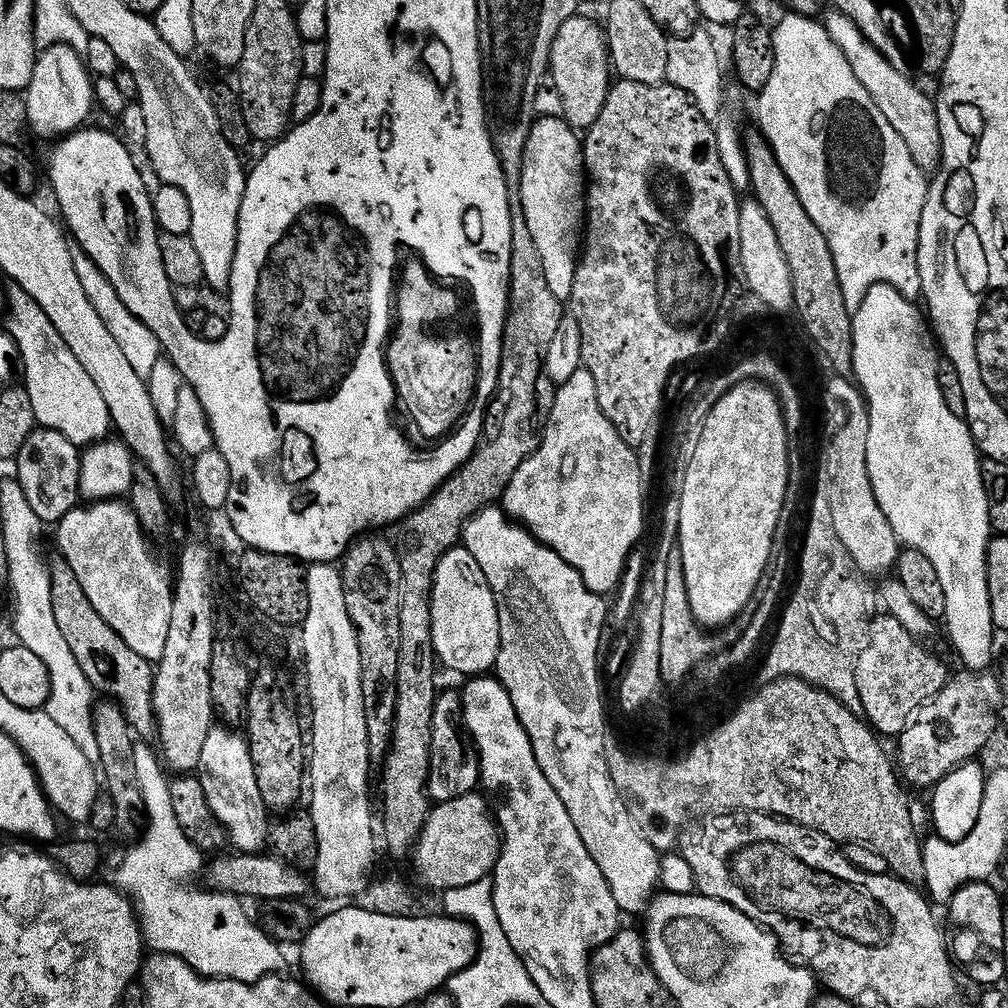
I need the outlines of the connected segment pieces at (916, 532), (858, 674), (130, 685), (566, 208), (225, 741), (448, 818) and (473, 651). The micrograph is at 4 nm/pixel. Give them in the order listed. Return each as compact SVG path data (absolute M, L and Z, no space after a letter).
M875 284L870 286L870 290L866 290L866 294L862 298L862 302L858 306L858 310L852 313L852 370L851 375L856 376L856 380L860 383L860 388L864 391L864 397L862 397L863 403L866 405L868 410L868 433L866 434L866 470L870 474L870 486L874 490L874 498L878 498L878 506L882 506L882 512L886 514L886 518L890 522L890 526L894 530L897 541L901 545L918 550L922 554L926 554L926 559L934 565L934 571L938 573L938 583L942 586L942 594L946 597L946 606L944 607L944 615L942 617L942 623L944 628L948 631L948 640L952 643L952 648L956 651L956 656L961 660L965 669L973 672L983 672L989 667L988 663L992 660L992 635L994 635L994 629L992 626L992 615L990 614L990 594L988 593L988 587L986 586L986 550L988 549L988 541L990 539L990 525L988 522L988 491L984 488L984 474L982 471L982 456L976 447L976 441L972 438L972 431L968 429L967 423L959 415L956 416L948 409L948 400L944 397L944 392L940 389L940 372L936 369L936 352L938 356L938 344L934 339L934 333L930 327L929 321L926 319L925 313L920 312L916 309L917 305L913 301L906 299L902 293L899 292L894 286L889 284Z
M877 614L868 625L868 641L858 654L854 682L858 686L859 711L881 737L899 737L900 731L911 721L912 711L938 694L944 681L949 679L947 666L920 644L923 643L893 616Z
M64 559L51 561L52 569L52 601L54 602L54 618L58 621L58 630L62 630L62 638L70 646L78 667L90 682L90 686L103 694L107 699L116 701L122 714L128 720L133 733L140 738L148 738L156 731L156 714L152 705L152 687L154 686L153 661L142 658L142 654L134 654L116 631L98 614L86 596L86 590L78 584L74 570Z
M536 116L533 119L526 150L522 150L520 189L522 214L538 245L546 286L550 286L554 298L567 301L572 295L574 270L586 223L586 173L581 137L563 116Z
M214 726L206 734L198 779L214 818L218 818L230 844L236 847L233 849L244 854L256 854L263 849L260 847L268 844L270 813L264 807L262 794L258 794L258 782L254 778L247 739L236 732L239 731L228 726Z
M479 791L467 792L453 800L441 804L433 803L428 809L428 818L424 823L420 836L416 840L414 857L416 856L416 876L428 888L443 890L454 886L466 886L469 882L485 879L496 867L500 856L502 832L497 821L488 813L488 804L479 796Z
M462 546L446 550L432 575L430 630L437 661L450 671L484 674L495 665L500 635L494 594L482 574L482 566Z

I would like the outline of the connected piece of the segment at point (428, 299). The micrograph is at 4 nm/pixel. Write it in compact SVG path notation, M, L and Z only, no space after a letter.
M412 259L405 264L403 261L398 268L398 279L394 284L394 327L384 349L384 359L388 372L392 375L399 403L404 403L409 414L416 416L416 428L428 442L436 442L455 429L461 416L473 403L478 379L478 352L473 341L468 341L464 336L431 336L427 332L427 328L432 328L443 320L454 319L460 312L460 300L454 289L447 288L452 286L441 282L429 272L423 260Z

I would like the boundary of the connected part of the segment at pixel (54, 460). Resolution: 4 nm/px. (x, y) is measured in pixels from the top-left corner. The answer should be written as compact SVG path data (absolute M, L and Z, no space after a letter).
M36 427L26 438L14 457L14 475L34 514L45 524L55 524L79 501L80 485L79 447L56 430Z

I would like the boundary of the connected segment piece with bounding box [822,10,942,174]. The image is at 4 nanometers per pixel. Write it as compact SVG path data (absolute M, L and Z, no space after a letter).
M832 10L828 17L823 17L822 23L830 38L846 54L846 62L850 62L850 68L870 97L874 98L874 104L882 114L886 114L886 122L898 130L898 138L906 142L906 150L910 150L910 158L914 158L916 165L925 174L931 173L939 165L940 151L942 150L942 138L938 134L938 114L936 113L936 101L931 95L927 96L914 81L910 80L906 73L891 64L879 50L854 26L854 22L843 13Z

